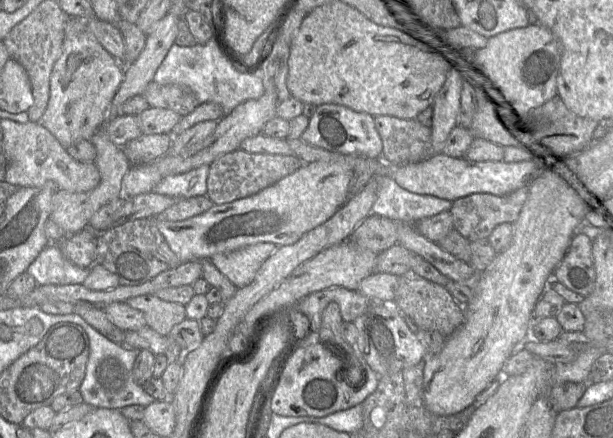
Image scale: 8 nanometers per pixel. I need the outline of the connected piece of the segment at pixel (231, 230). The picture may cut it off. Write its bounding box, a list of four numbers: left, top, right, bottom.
[156,161,352,263]

